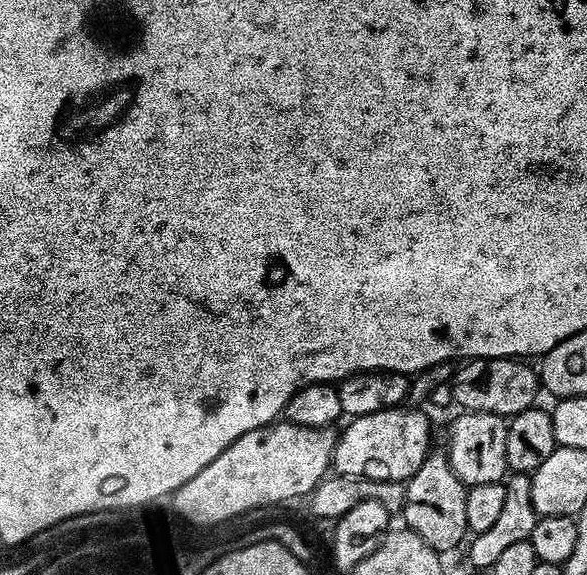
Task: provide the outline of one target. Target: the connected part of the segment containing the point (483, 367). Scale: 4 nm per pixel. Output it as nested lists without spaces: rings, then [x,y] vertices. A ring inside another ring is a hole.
[[[507,356],[490,360],[470,359],[458,367],[452,378],[453,400],[458,409],[466,412],[494,412],[496,416],[511,418],[538,403],[539,376],[534,365],[532,368],[529,364],[532,363]]]

